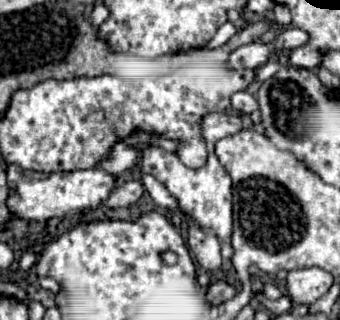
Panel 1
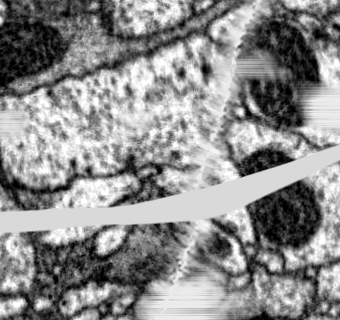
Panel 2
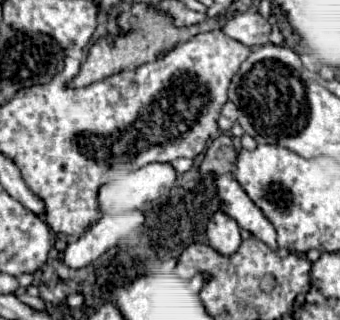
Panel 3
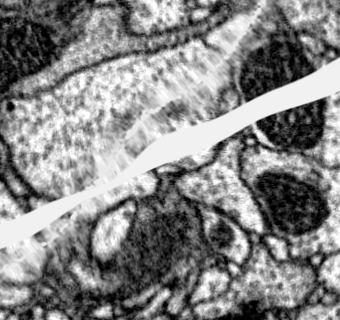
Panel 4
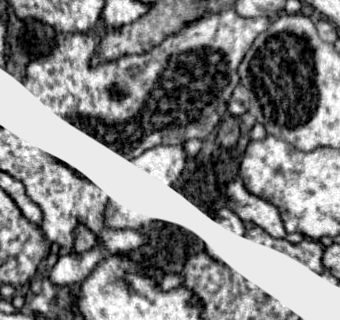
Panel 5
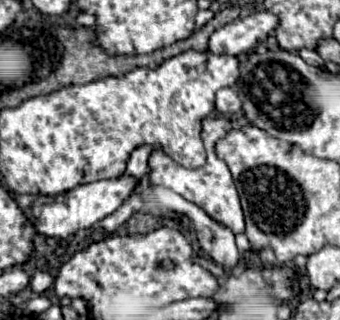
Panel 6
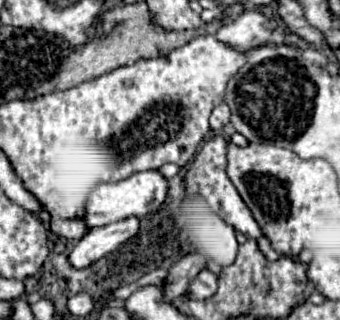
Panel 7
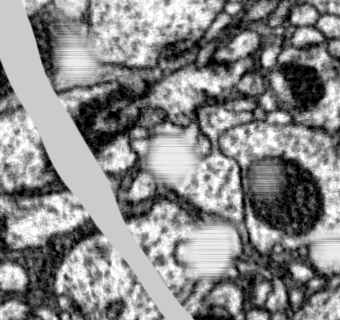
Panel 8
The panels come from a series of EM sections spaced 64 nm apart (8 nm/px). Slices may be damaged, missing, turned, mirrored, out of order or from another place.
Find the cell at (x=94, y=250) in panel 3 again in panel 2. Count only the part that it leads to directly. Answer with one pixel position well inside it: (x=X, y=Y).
(x=107, y=242)

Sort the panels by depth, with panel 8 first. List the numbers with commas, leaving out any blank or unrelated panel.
8, 1, 6, 2, 4, 7, 3, 5

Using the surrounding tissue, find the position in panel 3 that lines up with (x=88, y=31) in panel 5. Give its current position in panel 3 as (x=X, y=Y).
(x=80, y=49)

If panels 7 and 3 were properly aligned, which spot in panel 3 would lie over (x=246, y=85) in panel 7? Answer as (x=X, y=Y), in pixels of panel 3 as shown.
(x=250, y=81)

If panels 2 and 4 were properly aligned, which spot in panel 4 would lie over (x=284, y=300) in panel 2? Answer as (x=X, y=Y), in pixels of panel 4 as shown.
(x=283, y=287)

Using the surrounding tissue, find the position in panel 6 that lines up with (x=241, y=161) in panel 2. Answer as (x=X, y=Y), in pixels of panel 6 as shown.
(x=237, y=175)

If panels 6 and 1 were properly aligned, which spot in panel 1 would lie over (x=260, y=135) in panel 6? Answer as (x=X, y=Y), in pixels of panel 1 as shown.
(x=264, y=144)

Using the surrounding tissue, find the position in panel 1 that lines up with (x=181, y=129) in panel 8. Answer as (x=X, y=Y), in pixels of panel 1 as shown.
(x=174, y=134)

